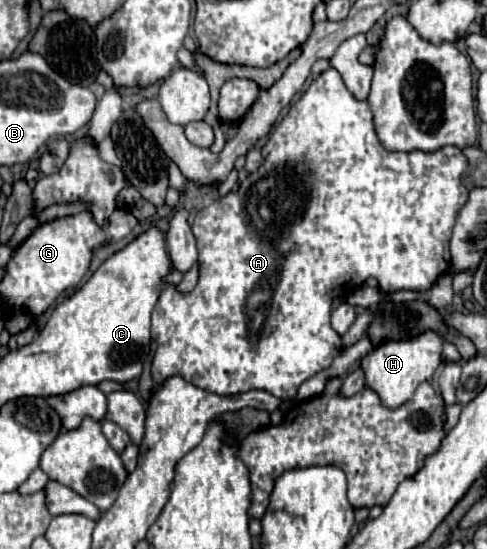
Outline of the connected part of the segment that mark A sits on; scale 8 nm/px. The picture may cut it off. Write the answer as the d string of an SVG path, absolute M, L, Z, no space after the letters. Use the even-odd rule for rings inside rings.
M325 69L309 85L309 89L303 93L303 97L291 107L289 115L273 129L273 133L271 133L269 141L263 145L261 153L263 153L261 165L269 165L269 173L273 173L275 169L283 169L283 167L291 169L289 177L295 181L295 187L299 189L301 197L305 199L303 215L299 219L287 223L287 227L283 229L283 233L279 233L279 237L275 241L265 241L251 227L249 215L245 213L245 197L243 197L245 189L243 187L237 193L229 193L225 197L219 197L207 209L197 213L197 217L193 221L193 233L197 239L199 263L201 263L199 283L189 293L179 291L175 285L165 287L165 291L161 293L161 297L153 309L153 315L151 315L151 335L157 341L157 353L153 357L153 369L151 369L155 385L161 385L171 375L179 375L185 381L191 381L195 387L217 393L217 395L235 395L235 393L245 393L245 391L253 391L253 389L263 389L275 397L295 397L299 385L305 379L313 377L315 373L327 369L331 365L331 361L343 349L341 335L335 333L335 329L331 327L331 299L335 295L333 291L337 285L347 285L351 281L353 281L353 285L355 283L361 285L369 277L375 277L379 281L379 287L383 293L393 293L399 289L423 289L425 291L437 281L439 275L443 275L451 267L451 255L449 255L451 229L455 225L455 213L459 213L459 209L467 203L467 193L469 193L465 189L465 185L461 183L461 175L467 169L467 157L463 155L461 149L455 149L455 147L443 147L443 149L437 149L435 153L423 153L423 151L407 151L405 153L405 151L383 149L383 145L379 143L379 137L375 133L375 127L373 127L373 113L369 109L369 103L355 99L355 95L343 85L343 79L335 69ZM251 297L259 297L259 301L263 301L263 325L259 325L259 329L251 329Z

